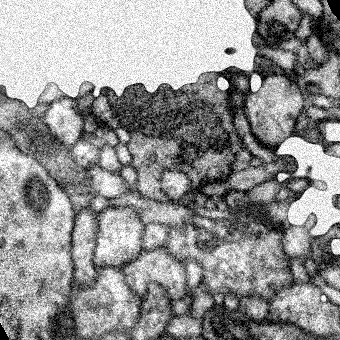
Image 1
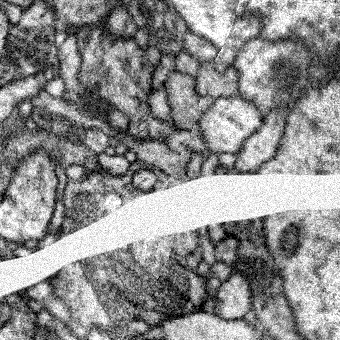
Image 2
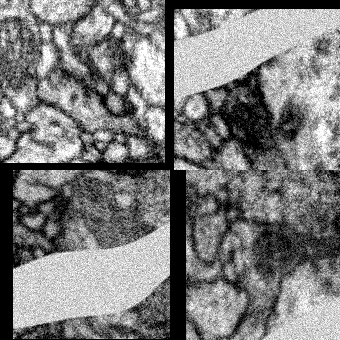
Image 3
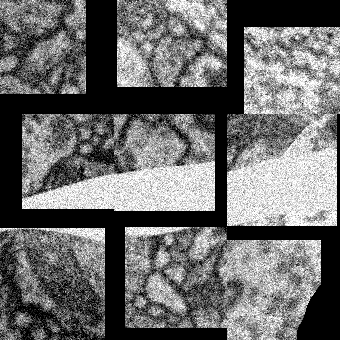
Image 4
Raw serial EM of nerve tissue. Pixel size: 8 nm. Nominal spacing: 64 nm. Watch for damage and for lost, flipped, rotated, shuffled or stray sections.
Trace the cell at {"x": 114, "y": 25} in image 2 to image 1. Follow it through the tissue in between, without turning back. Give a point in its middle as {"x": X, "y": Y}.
{"x": 251, "y": 307}

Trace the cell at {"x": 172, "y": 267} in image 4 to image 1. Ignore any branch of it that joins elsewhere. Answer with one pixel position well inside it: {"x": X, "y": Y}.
{"x": 84, "y": 154}

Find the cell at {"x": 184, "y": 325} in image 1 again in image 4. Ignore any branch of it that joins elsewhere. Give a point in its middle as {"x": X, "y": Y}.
{"x": 175, "y": 26}

